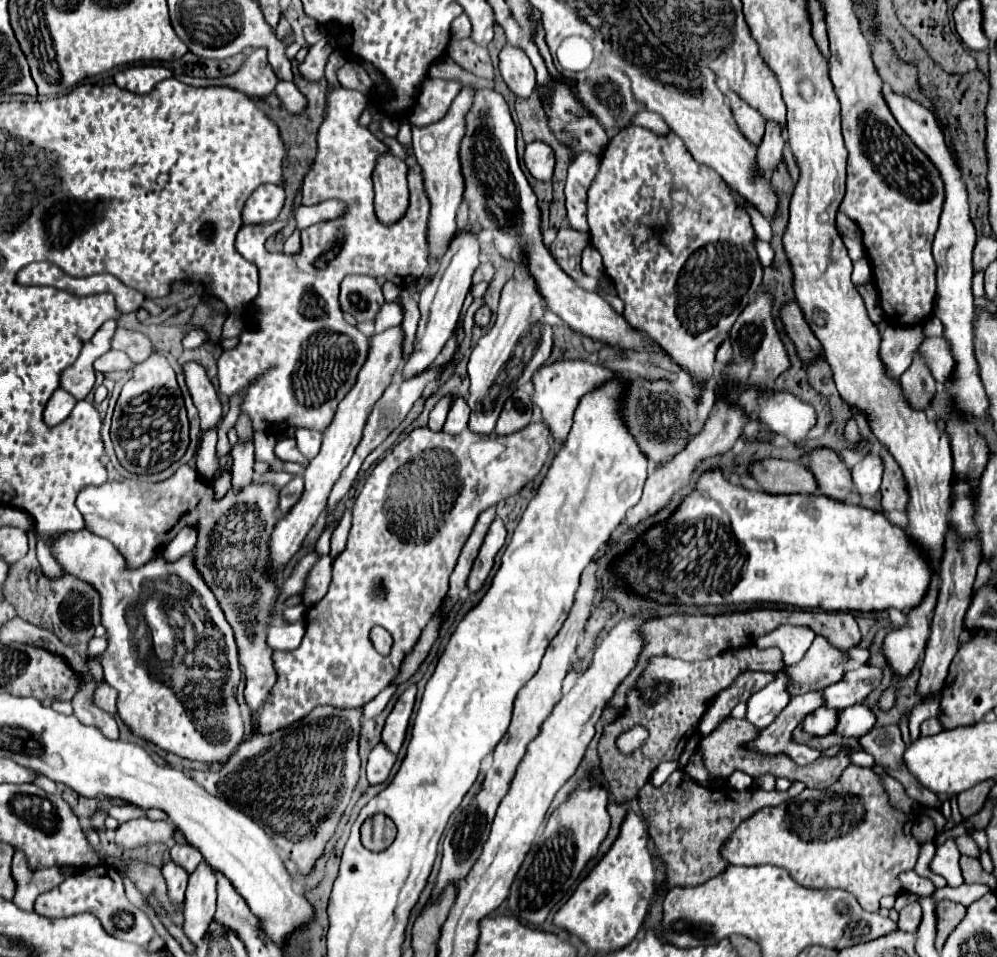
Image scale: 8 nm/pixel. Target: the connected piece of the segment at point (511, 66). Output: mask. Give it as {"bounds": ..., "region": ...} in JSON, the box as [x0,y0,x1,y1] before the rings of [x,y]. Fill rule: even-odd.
{"bounds":[499,46,537,98],"region":[[[505,46],[499,54],[499,72],[509,90],[519,98],[529,98],[537,86],[531,60],[521,48]]]}

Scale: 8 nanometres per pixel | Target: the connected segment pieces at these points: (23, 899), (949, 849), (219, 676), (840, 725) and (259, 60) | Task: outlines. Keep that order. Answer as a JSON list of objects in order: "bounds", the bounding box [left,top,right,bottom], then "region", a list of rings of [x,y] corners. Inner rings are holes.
[{"bounds":[13,852,65,912],"region":[[[15,852],[15,858],[13,858],[13,878],[17,880],[17,892],[15,892],[13,904],[25,912],[33,912],[33,902],[39,894],[43,894],[45,890],[65,880],[59,866],[31,872],[21,852]]]},{"bounds":[930,838,963,886],"region":[[[949,838],[943,846],[937,848],[935,858],[931,860],[930,868],[933,872],[943,876],[949,886],[959,886],[963,884],[963,876],[960,869],[959,859],[961,852],[953,838]]]},{"bounds":[47,530,243,766],"region":[[[89,530],[55,534],[47,538],[47,544],[53,558],[65,572],[93,584],[101,594],[101,624],[109,634],[109,646],[101,662],[105,682],[119,692],[117,712],[121,720],[135,736],[151,740],[167,752],[221,766],[243,740],[243,720],[235,702],[235,686],[241,672],[237,642],[231,636],[231,628],[219,608],[219,602],[213,600],[215,594],[209,590],[195,566],[193,550],[175,562],[167,562],[163,556],[157,556],[137,570],[125,570],[125,558],[121,558],[117,548]],[[189,596],[207,598],[201,608],[201,630],[205,630],[203,634],[211,634],[211,638],[221,638],[219,644],[197,644],[193,650],[183,646],[179,700],[175,690],[163,682],[173,678],[175,668],[171,660],[177,654],[177,630],[171,626],[169,610],[191,608]]]},{"bounds":[833,704,875,738],"region":[[[855,704],[841,710],[841,718],[837,720],[837,726],[833,732],[841,734],[843,738],[861,738],[859,732],[867,734],[873,724],[875,724],[873,712],[863,704]]]},{"bounds":[217,48,277,100],"region":[[[255,48],[245,62],[241,64],[241,68],[227,76],[227,78],[219,78],[217,84],[221,86],[237,86],[237,90],[243,90],[245,94],[249,94],[251,98],[263,100],[265,96],[269,96],[277,84],[277,76],[273,74],[269,62],[267,62],[267,50],[265,48]]]}]

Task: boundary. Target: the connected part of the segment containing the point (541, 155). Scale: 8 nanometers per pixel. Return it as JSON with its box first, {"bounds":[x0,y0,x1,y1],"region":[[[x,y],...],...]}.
{"bounds":[525,142,555,182],"region":[[[531,142],[525,148],[525,166],[531,172],[531,176],[539,182],[551,182],[553,178],[553,166],[555,156],[553,150],[545,142]]]}

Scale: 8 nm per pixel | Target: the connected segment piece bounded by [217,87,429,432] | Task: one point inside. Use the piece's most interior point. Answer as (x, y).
(283, 380)

